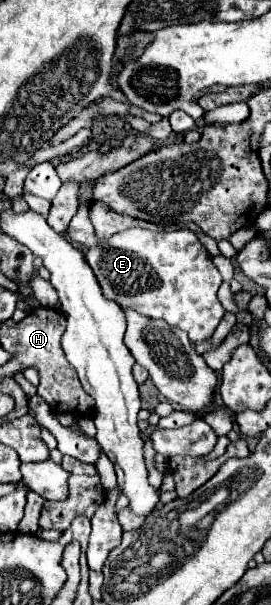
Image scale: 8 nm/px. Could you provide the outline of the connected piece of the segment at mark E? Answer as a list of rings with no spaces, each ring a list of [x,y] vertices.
[[[81,205],[77,215],[71,219],[67,235],[73,243],[79,243],[87,249],[85,261],[93,269],[95,277],[99,279],[103,295],[107,295],[107,299],[115,301],[119,307],[133,309],[149,319],[163,319],[171,327],[179,327],[181,331],[185,331],[189,335],[189,341],[193,345],[209,339],[213,335],[213,331],[217,329],[219,321],[223,319],[225,309],[221,307],[221,303],[217,299],[221,275],[219,275],[217,267],[213,265],[211,255],[207,255],[207,249],[199,243],[199,239],[193,231],[181,229],[181,231],[157,233],[157,231],[135,227],[135,229],[115,233],[109,239],[95,239],[95,229],[87,217],[87,205]]]

